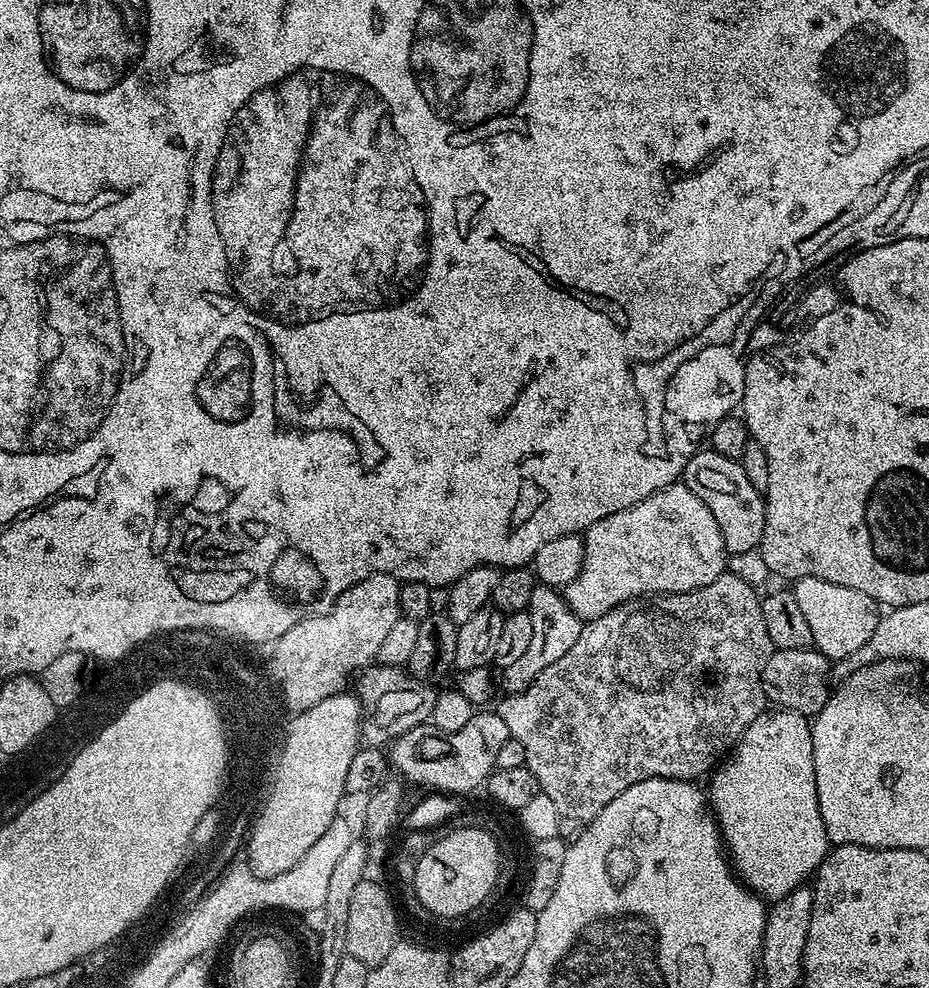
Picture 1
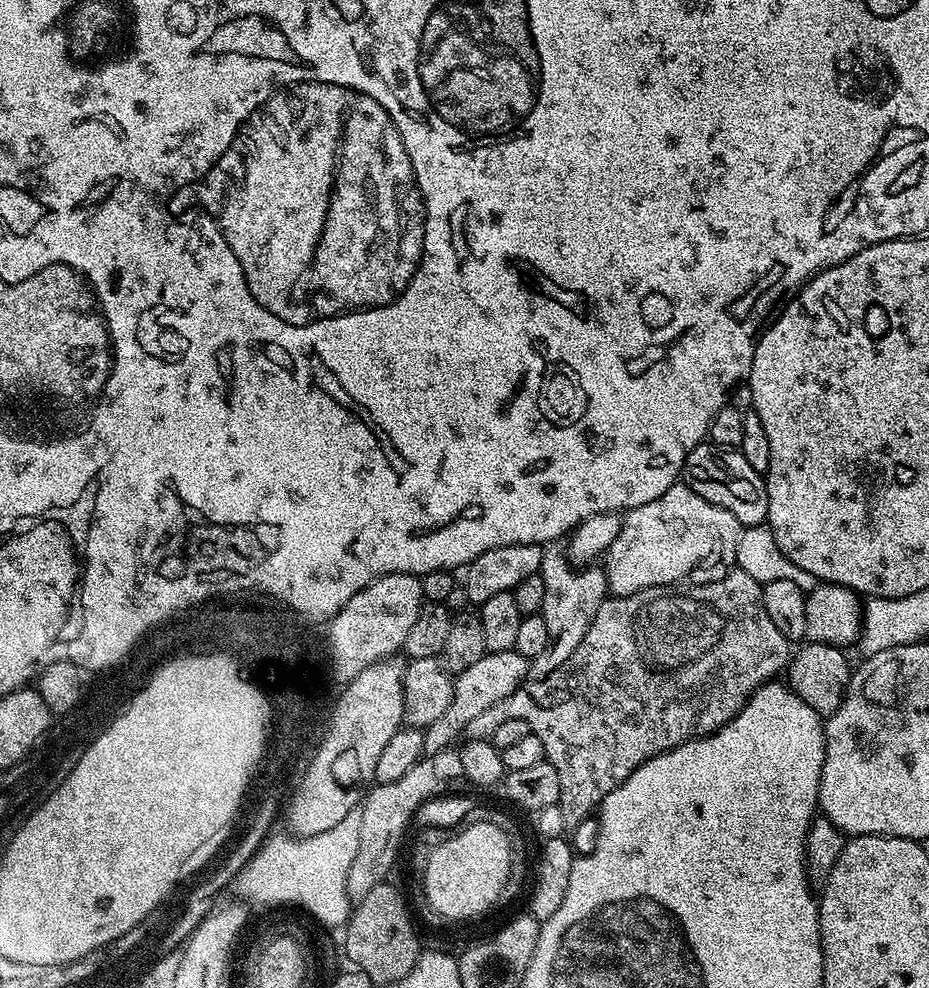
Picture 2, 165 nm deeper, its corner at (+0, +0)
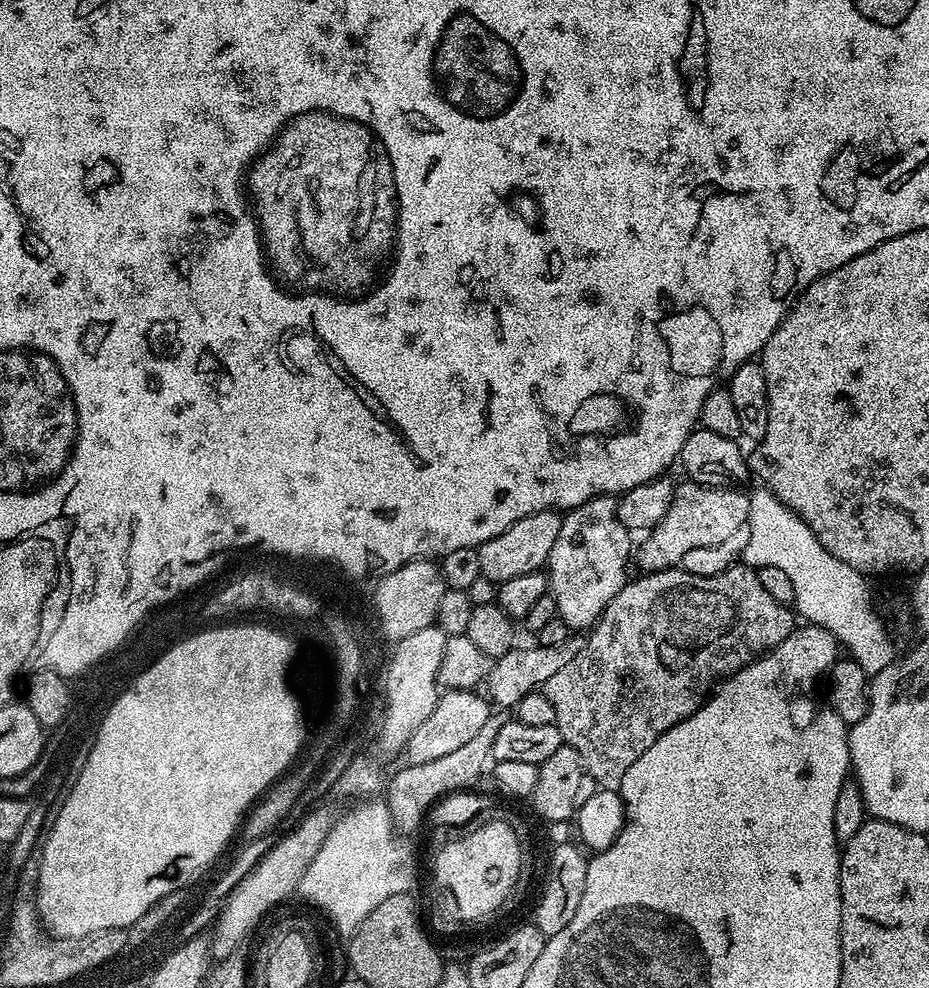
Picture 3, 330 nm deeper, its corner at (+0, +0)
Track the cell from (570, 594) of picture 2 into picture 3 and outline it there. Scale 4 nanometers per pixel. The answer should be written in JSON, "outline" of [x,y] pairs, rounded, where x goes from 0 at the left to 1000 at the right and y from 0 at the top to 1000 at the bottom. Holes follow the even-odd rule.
{"outline":[[[662,501],[657,502],[640,502],[635,504],[631,508],[626,508],[621,512],[621,514],[610,515],[606,519],[603,535],[601,536],[601,546],[596,549],[596,557],[592,557],[592,565],[588,572],[588,582],[592,592],[592,602],[596,605],[598,610],[598,622],[601,627],[609,633],[614,638],[633,638],[636,637],[637,633],[645,628],[646,622],[652,617],[654,610],[662,605],[664,601],[673,593],[674,588],[677,586],[678,580],[676,580],[676,567],[678,571],[678,564],[682,559],[682,547],[680,551],[680,545],[682,545],[681,539],[676,536],[670,528],[666,527],[665,520],[663,519],[664,503]]]}

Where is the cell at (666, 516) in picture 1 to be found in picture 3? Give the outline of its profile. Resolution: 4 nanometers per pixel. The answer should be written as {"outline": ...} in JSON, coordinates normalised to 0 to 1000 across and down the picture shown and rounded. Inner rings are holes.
{"outline":[[[736,488],[727,495],[723,510],[716,522],[699,537],[693,548],[688,548],[682,567],[690,571],[693,579],[710,579],[715,575],[727,575],[744,559],[752,555],[766,555],[779,551],[792,537],[805,529],[806,499],[791,494],[757,494],[753,490]]]}

